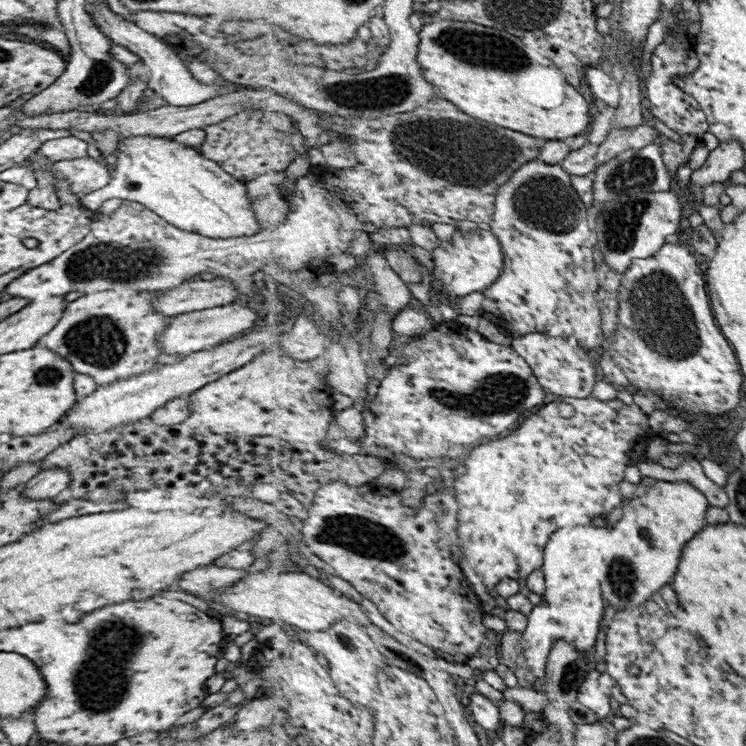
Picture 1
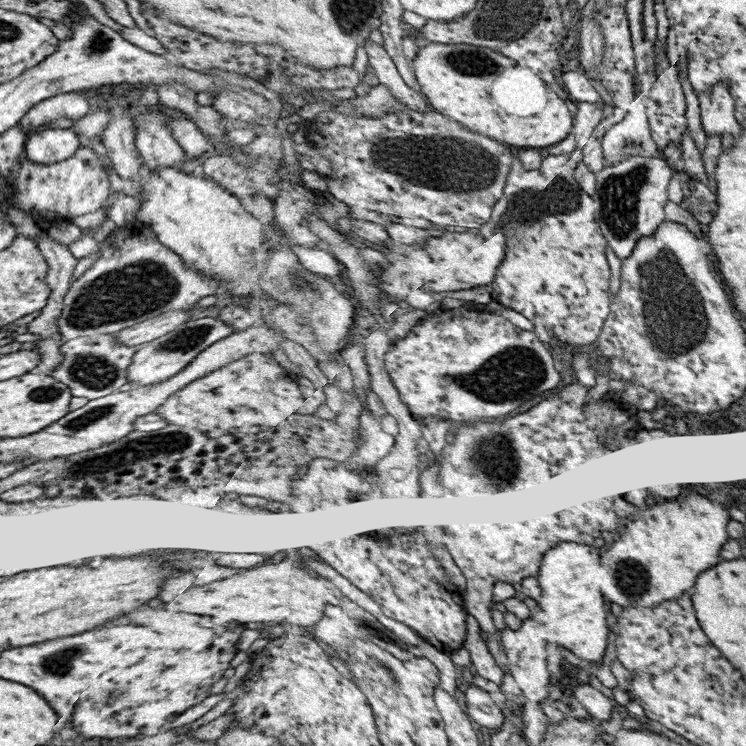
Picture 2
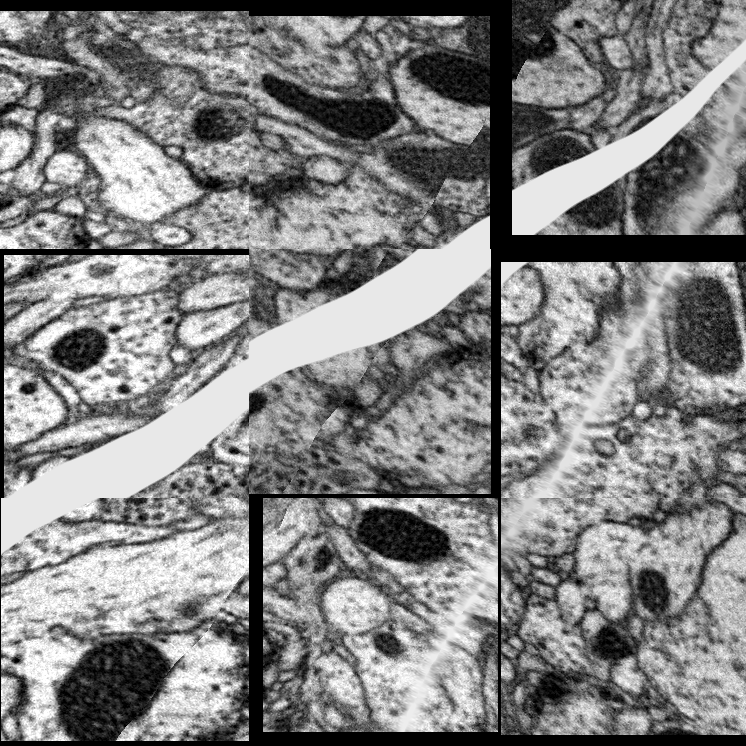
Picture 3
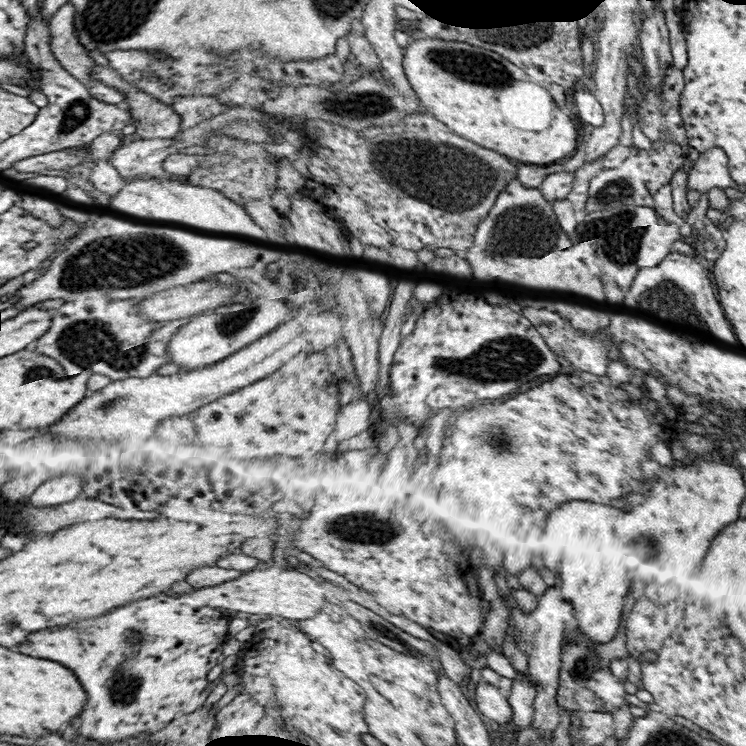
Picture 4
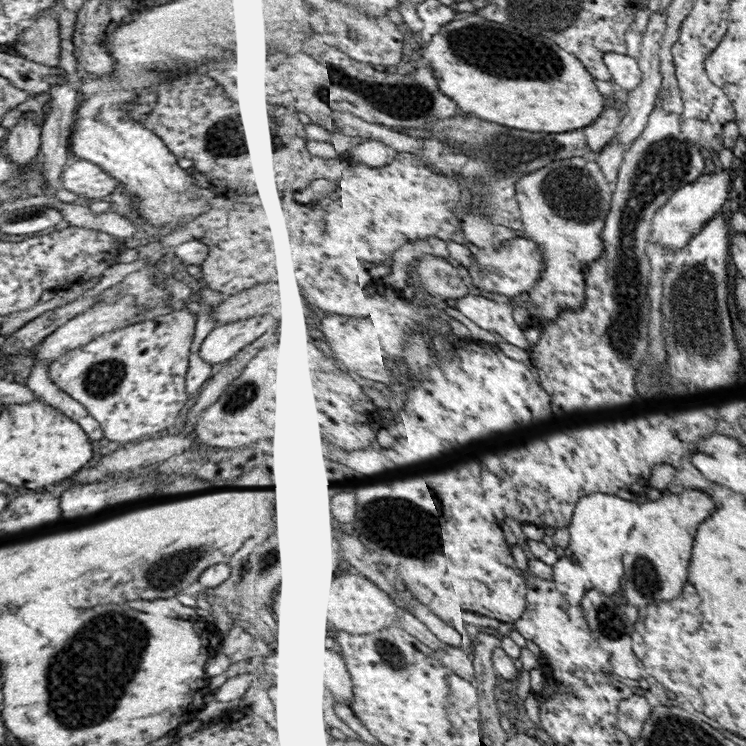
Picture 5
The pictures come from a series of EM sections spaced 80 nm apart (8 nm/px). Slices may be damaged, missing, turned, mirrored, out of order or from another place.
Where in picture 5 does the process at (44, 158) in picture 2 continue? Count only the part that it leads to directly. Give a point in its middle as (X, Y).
(86, 181)

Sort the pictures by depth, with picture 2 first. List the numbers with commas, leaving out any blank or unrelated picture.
2, 4, 1, 3, 5

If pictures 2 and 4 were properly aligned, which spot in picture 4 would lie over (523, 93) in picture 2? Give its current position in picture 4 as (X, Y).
(525, 105)

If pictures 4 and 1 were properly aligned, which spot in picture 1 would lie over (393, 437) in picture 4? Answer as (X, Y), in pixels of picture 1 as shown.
(396, 456)

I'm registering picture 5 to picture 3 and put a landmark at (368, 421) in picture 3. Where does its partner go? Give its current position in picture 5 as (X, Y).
(387, 439)

